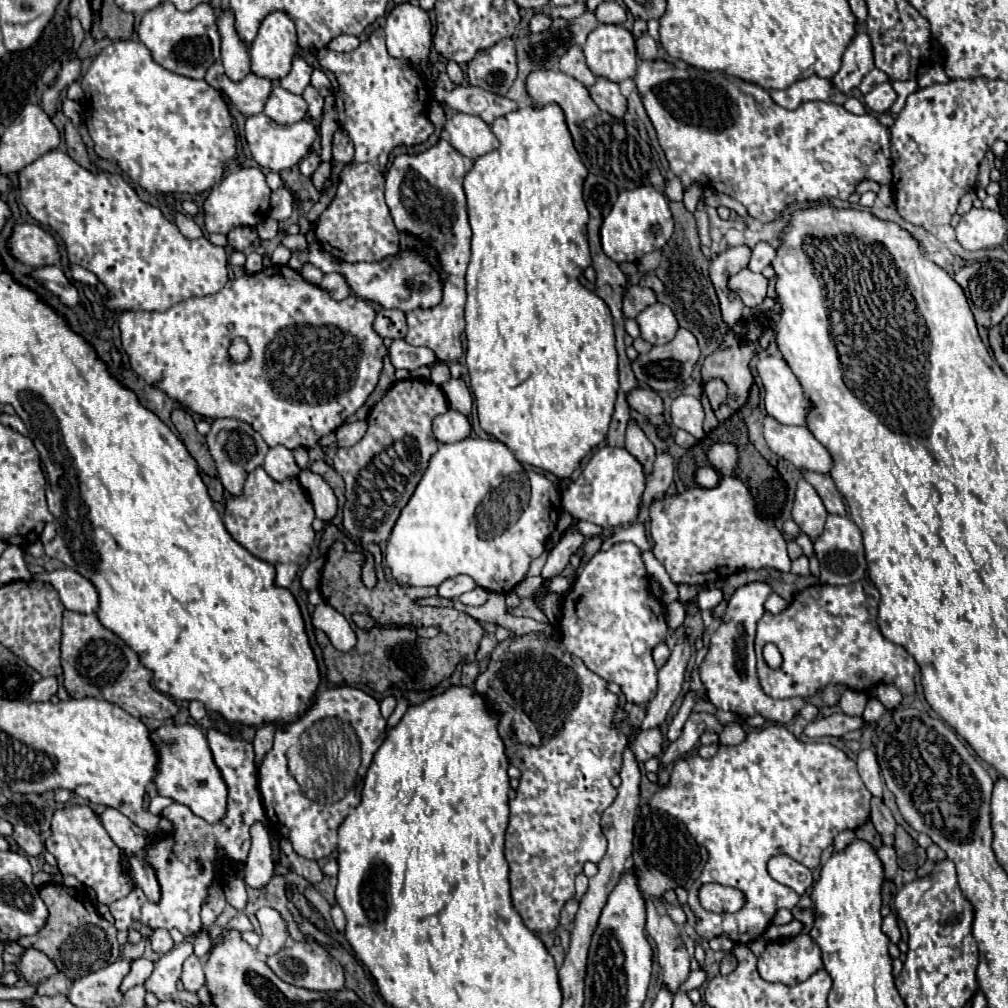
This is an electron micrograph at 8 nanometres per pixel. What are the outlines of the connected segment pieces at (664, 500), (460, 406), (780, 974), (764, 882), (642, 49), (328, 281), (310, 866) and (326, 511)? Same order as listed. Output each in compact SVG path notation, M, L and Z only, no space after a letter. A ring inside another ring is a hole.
M718 442L714 446L708 448L706 452L708 462L712 464L712 468L716 468L720 472L720 484L716 488L688 488L686 492L680 494L666 494L662 498L652 500L652 504L648 506L650 510L650 536L654 540L652 552L654 556L664 564L668 576L672 578L674 584L690 584L690 586L698 586L698 584L706 584L706 576L708 574L732 574L732 572L740 572L746 568L776 568L782 572L790 572L790 558L786 552L786 540L782 536L782 532L768 520L764 520L758 512L756 512L756 504L752 500L752 494L748 490L748 486L736 476L738 470L738 448L732 442Z
M448 380L442 384L442 390L448 398L448 404L452 410L458 410L464 416L470 416L472 412L472 396L468 386L462 380Z
M808 934L794 936L786 942L768 942L758 958L758 974L766 982L798 984L822 968L820 948Z
M770 724L752 730L738 746L720 744L718 752L708 760L700 756L686 756L676 760L670 784L660 788L648 804L682 820L694 840L708 850L710 858L704 864L702 874L688 890L688 906L700 918L696 924L698 936L712 940L714 936L724 934L736 944L750 944L768 928L776 910L794 908L800 900L796 892L782 892L782 884L768 874L768 860L772 856L786 854L810 870L816 868L822 850L828 848L840 832L856 830L870 820L870 800L872 796L858 776L856 762L840 748L828 742L800 742L784 726ZM708 882L718 882L742 890L746 894L744 910L738 910L736 914L714 914L704 910L698 900L698 888Z
M644 34L636 40L636 52L638 52L638 58L640 60L656 60L656 54L658 54L658 46L656 42Z
M332 272L332 274L324 274L322 278L322 288L326 288L330 292L330 296L334 300L342 300L350 294L350 288L348 288L348 282L344 280L344 276L340 276L340 272Z
M286 838L280 840L280 850L288 856L290 866L294 868L296 874L304 876L304 878L306 878L308 882L312 882L312 884L318 884L318 882L322 880L322 870L320 870L320 866L318 866L314 860L304 860L302 856L298 856L298 854L292 850L292 844L290 844Z
M302 470L298 476L298 482L308 492L316 518L328 522L336 514L336 496L334 496L332 488L318 474L314 474L310 470Z

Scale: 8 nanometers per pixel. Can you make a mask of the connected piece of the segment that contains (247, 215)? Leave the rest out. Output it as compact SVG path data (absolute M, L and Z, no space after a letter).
M242 168L238 172L228 174L218 186L210 190L202 208L204 208L206 232L226 234L234 226L250 226L250 228L258 226L262 220L268 218L268 208L270 208L270 188L264 180L262 170Z

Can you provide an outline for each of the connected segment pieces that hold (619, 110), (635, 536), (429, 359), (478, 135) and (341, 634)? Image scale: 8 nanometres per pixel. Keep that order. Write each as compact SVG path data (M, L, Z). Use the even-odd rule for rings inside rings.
M600 76L596 80L596 84L592 88L588 88L588 92L590 92L594 104L600 110L612 114L614 118L622 118L624 116L624 112L626 112L626 98L620 94L620 88L618 88L616 82Z
M632 524L628 528L616 528L612 532L612 536L604 540L604 544L600 546L600 552L608 550L612 544L618 544L618 542L632 542L632 544L636 544L642 550L650 550L650 544L646 540L646 532L644 532L642 524Z
M394 340L390 344L388 356L394 368L406 368L410 372L420 366L432 366L436 362L436 356L430 348L416 348L404 340Z
M454 114L454 118L446 122L446 130L450 134L450 144L472 160L500 146L492 128L484 120L480 120L480 116Z
M322 602L314 608L312 626L322 630L330 638L334 648L338 648L342 652L352 650L356 644L356 634L350 628L348 620L340 612L336 612L332 606L328 606L326 602Z

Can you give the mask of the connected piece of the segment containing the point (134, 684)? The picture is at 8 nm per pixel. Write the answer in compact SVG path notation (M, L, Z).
M64 612L62 626L62 670L64 670L64 688L72 698L100 698L112 704L122 706L128 714L136 718L152 718L148 704L156 700L156 718L166 720L174 718L180 710L178 704L164 692L152 688L154 672L140 664L140 658L120 636L104 628L96 614Z

